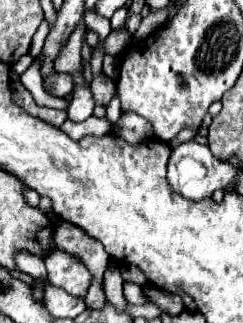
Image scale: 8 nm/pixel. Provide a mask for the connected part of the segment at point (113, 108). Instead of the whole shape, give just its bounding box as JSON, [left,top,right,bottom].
[105,92,121,124]

